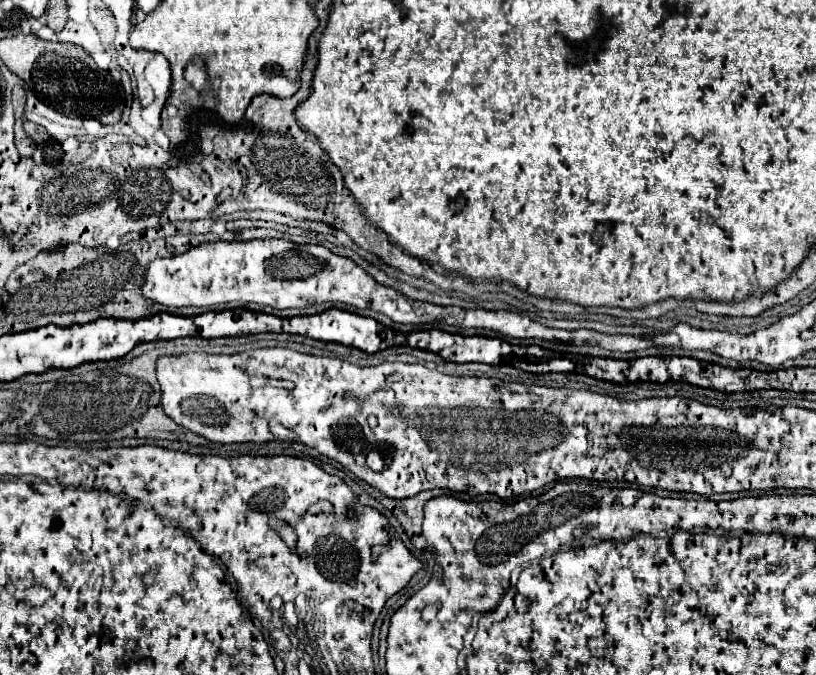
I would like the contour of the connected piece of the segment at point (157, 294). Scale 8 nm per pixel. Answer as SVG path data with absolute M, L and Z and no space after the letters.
M253 239L253 241L219 241L219 243L203 243L183 255L169 259L155 259L145 271L143 295L155 303L183 307L183 305L217 305L227 301L239 303L261 303L273 309L287 307L311 307L325 302L345 303L357 309L373 309L377 313L387 315L399 323L421 323L421 317L415 313L421 309L421 301L413 301L401 295L401 309L397 305L399 293L393 287L385 287L377 283L365 269L355 265L347 257L339 257L331 253L323 245L297 245L283 239Z

